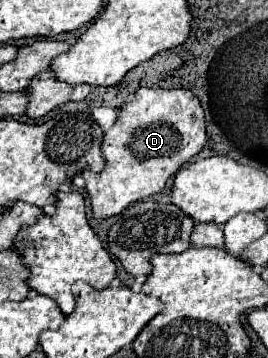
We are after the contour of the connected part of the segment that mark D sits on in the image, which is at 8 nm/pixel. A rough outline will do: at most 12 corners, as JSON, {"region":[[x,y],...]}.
{"region":[[140,87],[82,171],[106,219],[202,151],[192,91]]}

